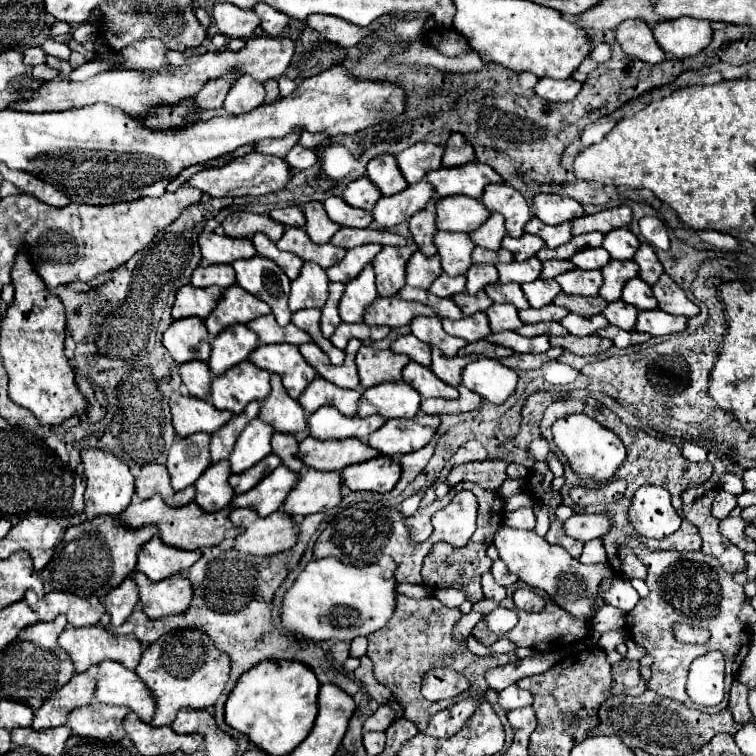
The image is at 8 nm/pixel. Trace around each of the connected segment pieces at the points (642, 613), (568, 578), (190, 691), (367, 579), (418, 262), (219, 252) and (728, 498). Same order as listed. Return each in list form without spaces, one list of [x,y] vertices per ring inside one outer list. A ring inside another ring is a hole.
[[[626,536],[626,548],[632,550],[640,562],[648,568],[646,584],[650,594],[642,598],[632,612],[626,614],[626,630],[630,632],[632,640],[646,648],[646,652],[654,658],[652,664],[652,680],[648,688],[658,692],[660,696],[674,698],[688,708],[700,710],[704,714],[718,714],[728,706],[730,688],[748,650],[750,650],[750,636],[748,626],[738,618],[742,604],[748,600],[742,586],[734,582],[734,576],[716,562],[716,558],[696,550],[696,552],[650,552],[646,546],[634,536]],[[672,624],[688,624],[696,628],[704,628],[710,632],[710,640],[706,644],[682,644],[672,634]],[[708,650],[724,652],[725,664],[725,698],[720,706],[700,706],[694,704],[686,696],[686,676],[692,660],[696,656],[706,654]]]
[[[502,524],[494,536],[494,546],[498,548],[500,558],[506,562],[508,570],[516,572],[516,576],[526,584],[548,592],[548,596],[558,606],[564,606],[570,614],[576,616],[592,614],[592,602],[596,602],[598,598],[600,582],[614,574],[612,570],[608,570],[608,564],[598,564],[598,566],[580,564],[578,560],[568,556],[564,548],[548,544],[534,530],[520,530]]]
[[[176,630],[176,634],[166,634],[156,640],[142,654],[140,664],[136,666],[136,674],[148,686],[156,700],[156,714],[152,718],[152,726],[168,726],[180,708],[196,708],[204,710],[216,704],[218,696],[224,692],[228,682],[230,662],[226,654],[220,654],[216,646],[198,630]]]
[[[336,558],[310,560],[282,598],[282,626],[308,640],[350,642],[358,636],[368,636],[384,628],[392,618],[396,606],[394,570],[392,558],[382,558],[366,568],[344,566]]]
[[[416,250],[406,264],[406,282],[410,286],[428,290],[440,272],[442,272],[442,268],[440,268],[440,256],[438,254],[428,258],[422,254],[422,250]]]
[[[202,232],[198,236],[200,252],[206,264],[232,264],[238,258],[256,256],[256,248],[248,238],[228,238],[216,232]]]
[[[720,490],[716,494],[716,500],[712,504],[712,514],[720,520],[720,518],[726,518],[730,514],[730,510],[736,506],[736,496],[726,492],[726,490]]]

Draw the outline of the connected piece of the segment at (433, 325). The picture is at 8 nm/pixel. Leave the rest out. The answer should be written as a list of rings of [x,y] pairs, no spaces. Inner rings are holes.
[[[416,316],[412,322],[412,334],[430,344],[430,346],[436,346],[440,348],[446,356],[456,356],[456,352],[466,344],[464,338],[456,338],[456,336],[450,336],[442,330],[440,326],[440,318],[438,316],[432,316],[432,318],[426,318],[426,316]]]

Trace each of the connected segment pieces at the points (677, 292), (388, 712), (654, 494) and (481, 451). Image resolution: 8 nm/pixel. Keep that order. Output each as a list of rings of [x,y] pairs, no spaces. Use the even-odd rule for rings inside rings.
[[[662,274],[660,280],[652,286],[652,290],[658,300],[660,310],[674,316],[686,316],[686,318],[692,318],[698,314],[698,306],[688,300],[684,290],[670,276]]]
[[[378,706],[378,710],[370,718],[366,718],[364,730],[380,730],[380,732],[384,732],[392,724],[392,720],[394,720],[394,710],[390,706]]]
[[[640,486],[640,490],[636,490],[628,510],[628,520],[640,536],[664,536],[670,498],[670,492],[662,486]]]
[[[470,440],[470,442],[466,442],[466,444],[460,446],[460,450],[452,456],[452,460],[450,460],[450,462],[444,466],[444,470],[440,472],[440,480],[444,480],[444,478],[448,476],[448,470],[450,470],[452,466],[466,464],[466,462],[474,462],[474,460],[480,460],[480,462],[488,460],[488,452],[486,452],[486,448],[484,448],[478,440]]]

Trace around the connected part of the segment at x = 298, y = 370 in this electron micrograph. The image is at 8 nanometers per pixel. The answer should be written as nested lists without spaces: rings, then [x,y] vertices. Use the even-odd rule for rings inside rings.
[[[262,344],[250,354],[250,362],[268,372],[276,372],[294,400],[298,400],[304,388],[316,378],[316,370],[292,344]]]

